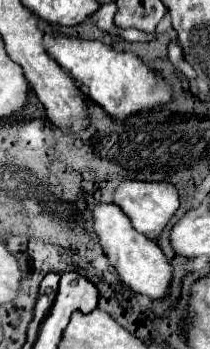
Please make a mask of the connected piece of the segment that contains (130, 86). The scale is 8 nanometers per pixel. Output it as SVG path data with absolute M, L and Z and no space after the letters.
M61 34L55 36L47 52L63 70L75 78L77 86L85 90L85 94L103 106L113 118L127 118L133 112L153 110L169 102L171 86L131 52L115 52L111 46L99 40L79 42Z

